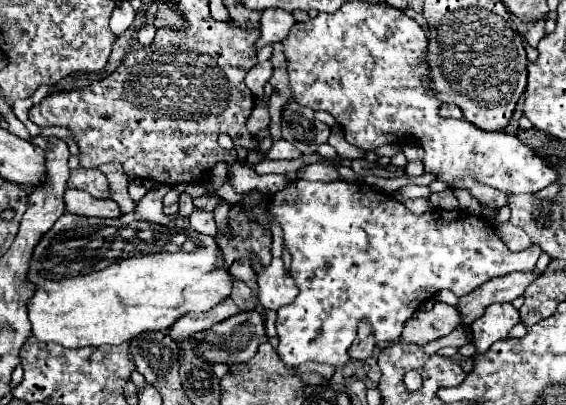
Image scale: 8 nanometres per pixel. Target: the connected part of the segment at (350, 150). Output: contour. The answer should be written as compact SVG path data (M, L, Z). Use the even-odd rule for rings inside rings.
M330 136L330 138L328 138L328 144L334 146L334 150L338 152L338 156L342 156L342 158L354 160L354 158L362 158L362 156L364 156L364 150L348 144L342 136Z

